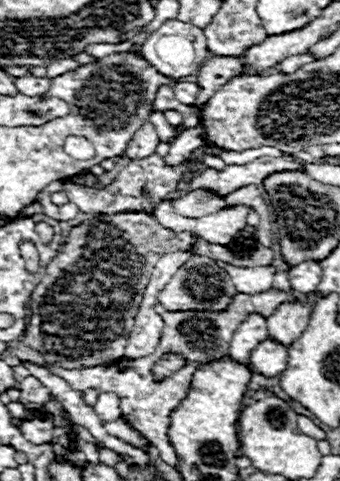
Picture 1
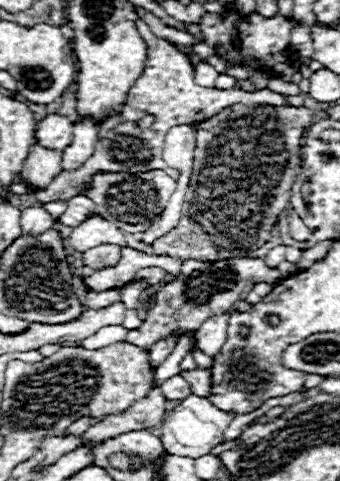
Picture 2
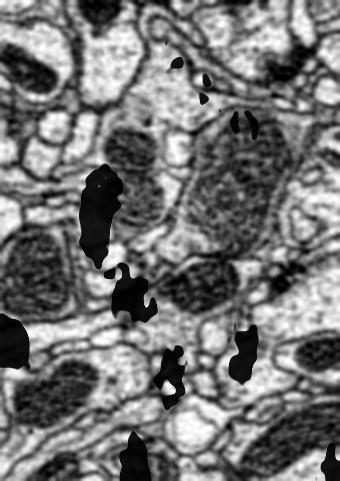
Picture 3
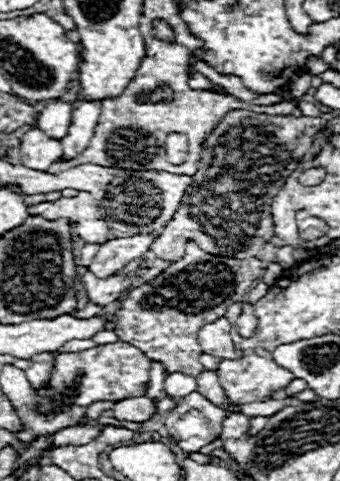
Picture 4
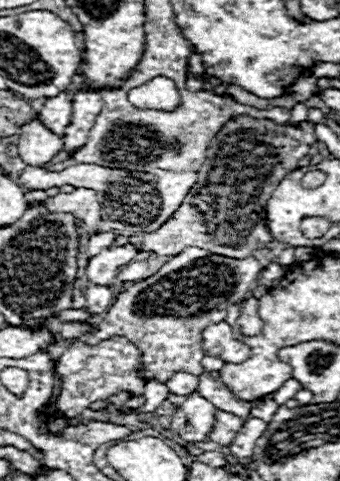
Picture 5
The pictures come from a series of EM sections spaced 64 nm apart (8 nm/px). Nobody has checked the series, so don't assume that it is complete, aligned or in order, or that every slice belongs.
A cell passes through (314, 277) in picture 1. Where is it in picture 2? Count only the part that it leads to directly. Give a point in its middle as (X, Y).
(33, 221)

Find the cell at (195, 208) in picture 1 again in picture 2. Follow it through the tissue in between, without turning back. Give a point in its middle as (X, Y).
(154, 276)

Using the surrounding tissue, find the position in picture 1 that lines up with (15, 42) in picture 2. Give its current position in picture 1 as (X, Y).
(295, 459)

